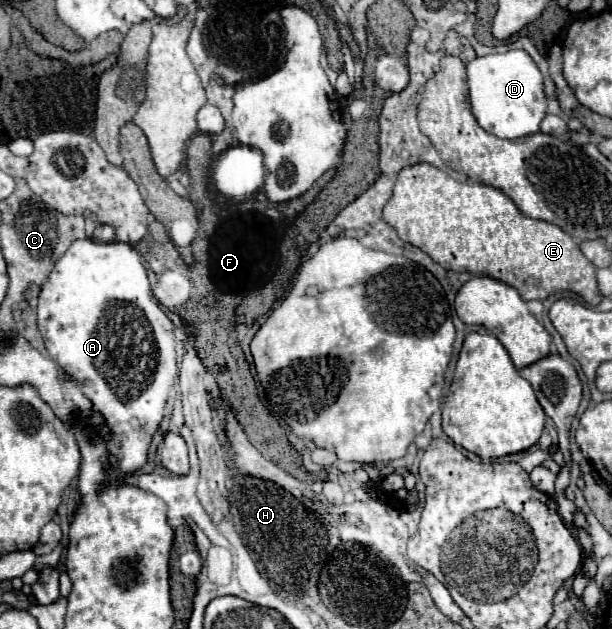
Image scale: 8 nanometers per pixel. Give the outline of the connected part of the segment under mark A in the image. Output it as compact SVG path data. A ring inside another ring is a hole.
M77 239L55 263L47 283L41 287L37 311L49 357L55 363L61 363L75 379L89 381L85 395L89 395L93 407L105 415L105 423L109 423L109 429L113 431L113 439L107 443L109 453L117 459L121 471L135 473L147 463L151 437L159 429L165 401L177 379L173 323L153 297L139 253L133 245L121 241L95 243L91 239Z

